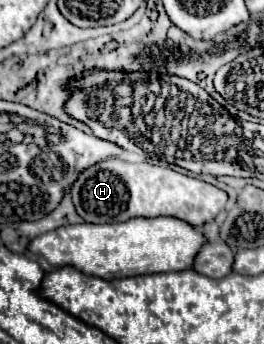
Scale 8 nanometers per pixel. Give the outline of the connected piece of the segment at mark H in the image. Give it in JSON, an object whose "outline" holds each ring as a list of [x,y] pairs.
{"outline":[[[106,159],[86,169],[72,187],[72,201],[76,213],[88,223],[118,223],[132,217],[170,215],[202,227],[224,211],[228,195],[200,179],[182,175],[174,169],[152,163],[130,163],[122,159]]]}

